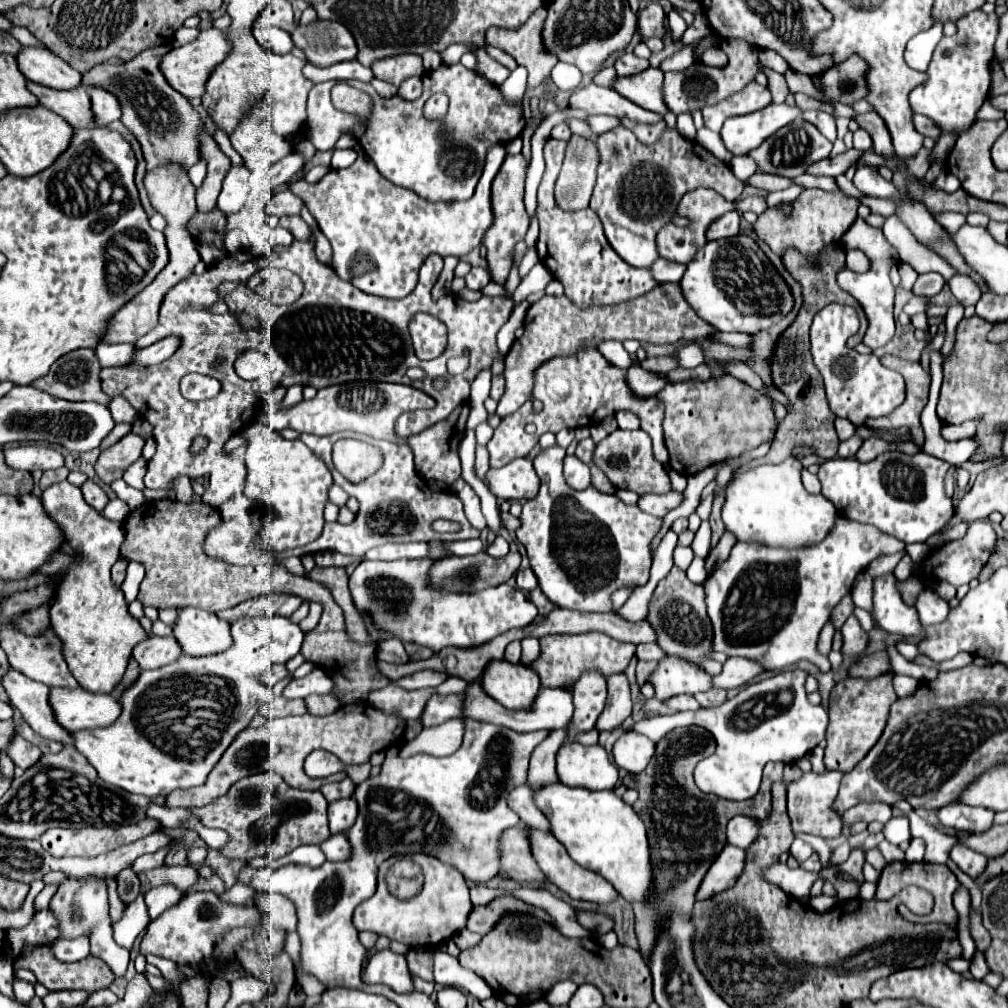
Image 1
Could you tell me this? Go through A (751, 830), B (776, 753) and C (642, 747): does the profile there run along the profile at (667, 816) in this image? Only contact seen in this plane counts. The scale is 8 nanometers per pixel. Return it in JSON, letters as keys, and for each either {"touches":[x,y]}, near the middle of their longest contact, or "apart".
{"A":{"touches":[735,816]},"B":{"touches":[713,754]},"C":{"touches":[647,764]}}

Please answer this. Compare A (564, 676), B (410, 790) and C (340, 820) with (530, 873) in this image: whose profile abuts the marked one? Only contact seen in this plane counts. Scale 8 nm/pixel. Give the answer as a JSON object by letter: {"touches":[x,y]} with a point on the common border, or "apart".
{"A":"apart","B":{"touches":[499,844]},"C":"apart"}

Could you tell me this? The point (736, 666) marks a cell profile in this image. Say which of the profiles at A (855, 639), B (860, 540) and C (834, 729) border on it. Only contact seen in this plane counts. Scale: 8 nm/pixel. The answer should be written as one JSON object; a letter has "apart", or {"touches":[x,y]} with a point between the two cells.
{"A":"apart","B":{"touches":[749,659]},"C":"apart"}

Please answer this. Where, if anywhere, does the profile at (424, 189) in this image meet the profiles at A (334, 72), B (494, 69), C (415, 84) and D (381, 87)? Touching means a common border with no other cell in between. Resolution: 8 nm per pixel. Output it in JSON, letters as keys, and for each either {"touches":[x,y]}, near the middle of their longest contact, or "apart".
{"A":{"touches":[326,80]},"B":{"touches":[485,77]},"C":{"touches":[415,98]},"D":{"touches":[379,94]}}

